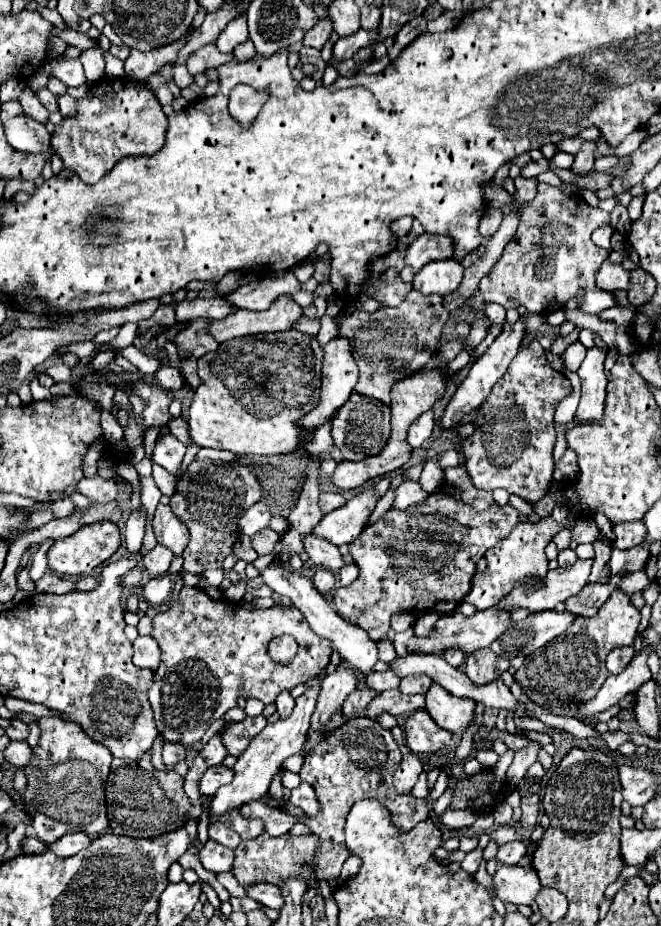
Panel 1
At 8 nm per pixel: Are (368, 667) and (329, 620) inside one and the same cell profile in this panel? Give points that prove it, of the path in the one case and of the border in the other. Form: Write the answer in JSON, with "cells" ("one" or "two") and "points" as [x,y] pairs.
{"cells":"one","points":[[351,641]]}

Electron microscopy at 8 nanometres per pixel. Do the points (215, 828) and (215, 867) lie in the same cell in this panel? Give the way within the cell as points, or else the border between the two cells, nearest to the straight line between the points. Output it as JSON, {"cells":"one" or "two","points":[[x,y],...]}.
{"cells":"two","points":[[209,838],[216,840],[218,843],[220,843],[221,846],[229,847],[230,849],[235,850]]}

